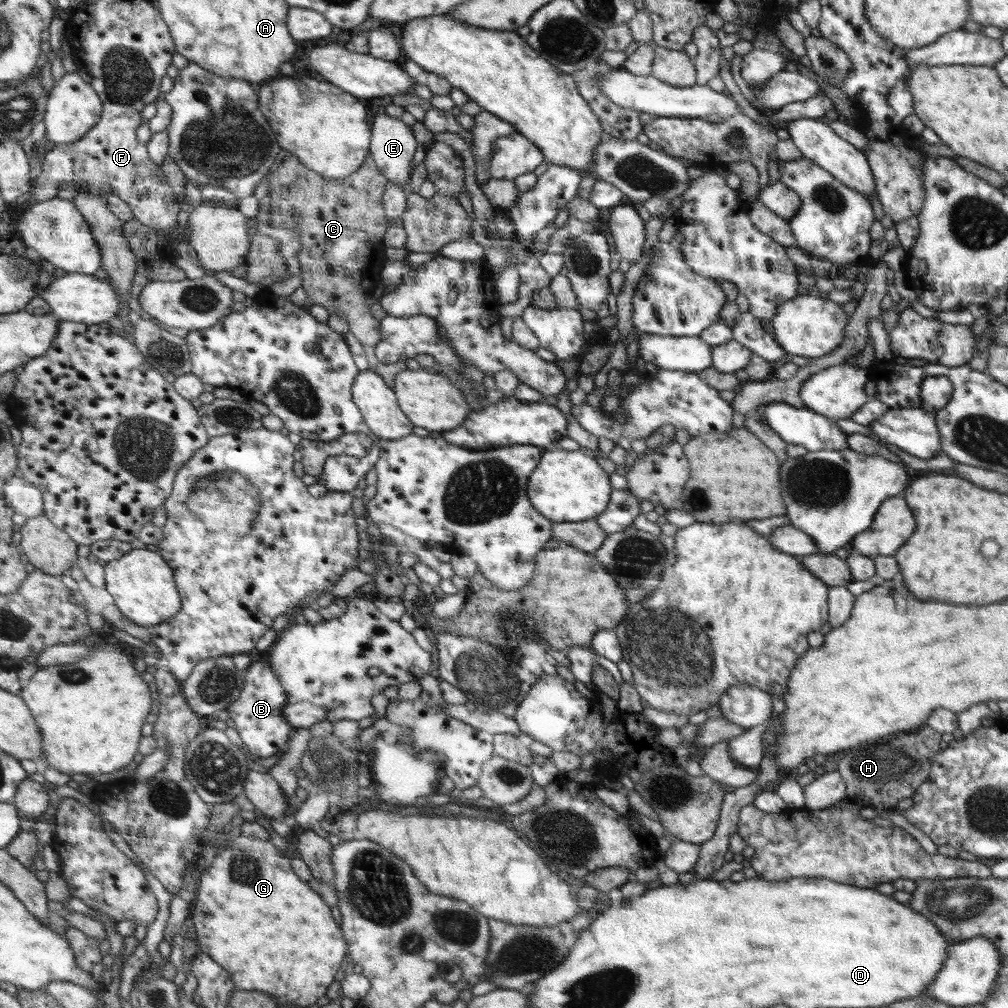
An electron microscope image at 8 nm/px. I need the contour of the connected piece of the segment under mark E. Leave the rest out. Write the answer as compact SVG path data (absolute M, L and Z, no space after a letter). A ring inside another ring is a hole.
M387 113L375 117L373 141L370 144L371 158L388 184L399 187L406 195L410 190L412 161L417 146L412 128L401 119Z

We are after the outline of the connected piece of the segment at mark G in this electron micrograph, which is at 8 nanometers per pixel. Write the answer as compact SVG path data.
M241 834L233 839L227 838L223 845L224 851L199 875L199 893L191 921L197 935L196 943L205 953L210 952L210 956L224 968L234 972L239 989L268 992L274 996L278 1007L287 1003L298 1006L316 1004L326 996L346 954L346 942L332 920L330 906L326 906L322 898L292 872L290 856L282 854L271 841Z

